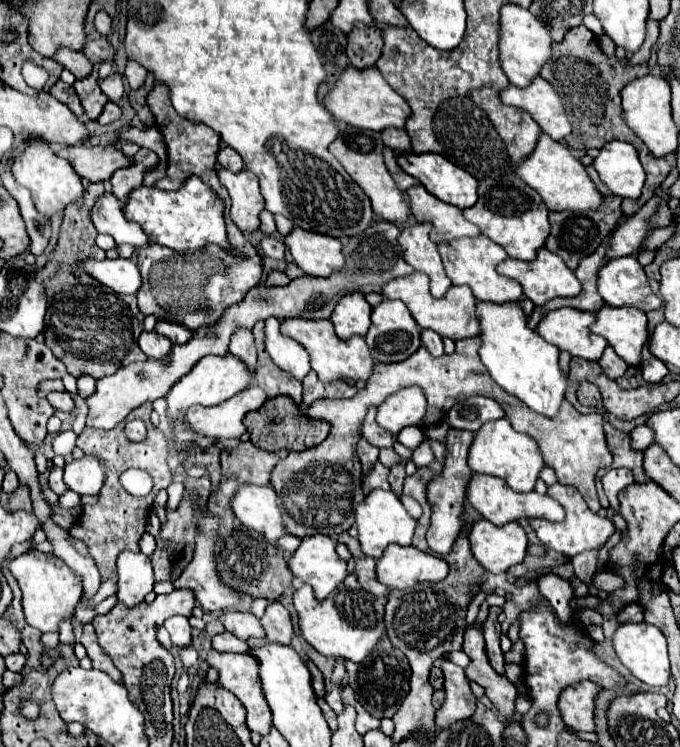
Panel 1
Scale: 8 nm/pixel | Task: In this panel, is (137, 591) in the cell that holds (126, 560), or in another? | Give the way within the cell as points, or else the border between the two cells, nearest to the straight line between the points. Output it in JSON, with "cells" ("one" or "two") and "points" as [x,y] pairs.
{"cells":"one","points":[[136,576]]}

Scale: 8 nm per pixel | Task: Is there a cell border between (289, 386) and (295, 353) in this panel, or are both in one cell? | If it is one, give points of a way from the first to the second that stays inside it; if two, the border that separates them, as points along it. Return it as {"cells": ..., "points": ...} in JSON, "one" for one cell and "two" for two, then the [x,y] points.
{"cells":"two","points":[[264,321],[264,343],[267,354],[269,354],[271,360],[281,370],[288,372],[293,378],[302,381]]}

